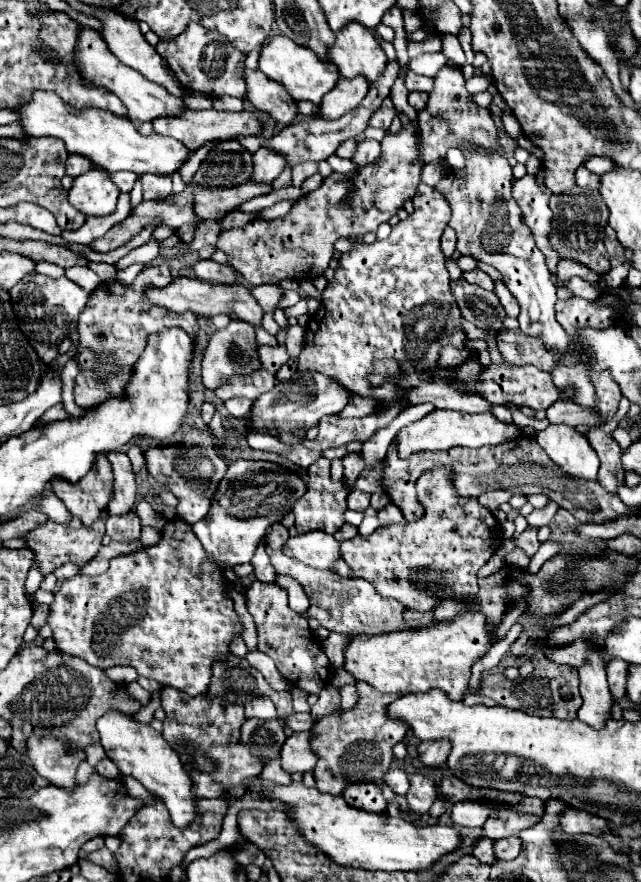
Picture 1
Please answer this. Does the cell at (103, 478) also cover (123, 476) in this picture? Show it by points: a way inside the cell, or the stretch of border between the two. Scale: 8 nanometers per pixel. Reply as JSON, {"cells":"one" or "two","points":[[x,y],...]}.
{"cells":"two","points":[[106,455],[106,458],[112,465],[112,470],[114,473],[113,496],[112,501],[108,504],[106,515]]}

